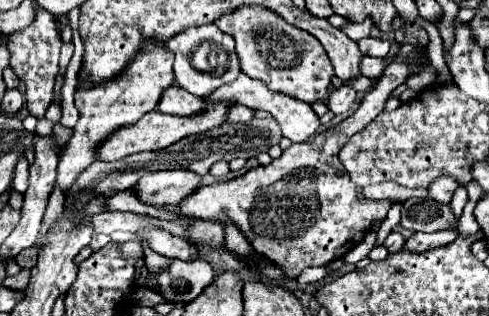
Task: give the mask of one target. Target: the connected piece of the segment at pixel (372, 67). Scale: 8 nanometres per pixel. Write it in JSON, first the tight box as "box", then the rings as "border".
{"box":[361,57,385,79],"border":[[[363,57],[361,61],[361,73],[369,79],[379,79],[379,75],[383,75],[385,69],[385,61],[377,59],[377,57]]]}

